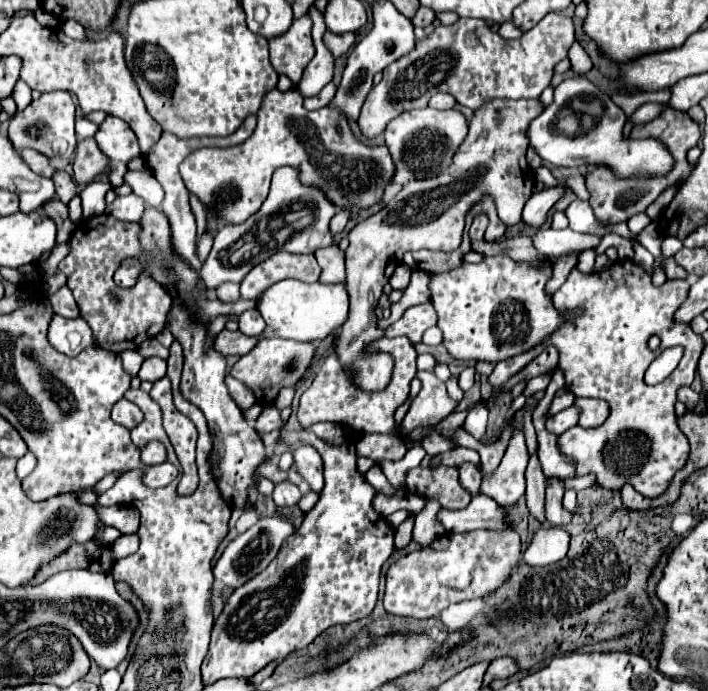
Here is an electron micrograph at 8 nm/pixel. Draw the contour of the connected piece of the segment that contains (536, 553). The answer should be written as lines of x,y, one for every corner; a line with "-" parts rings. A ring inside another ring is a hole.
540,528
524,552
528,566
548,566
558,562
568,552
570,536
562,528

